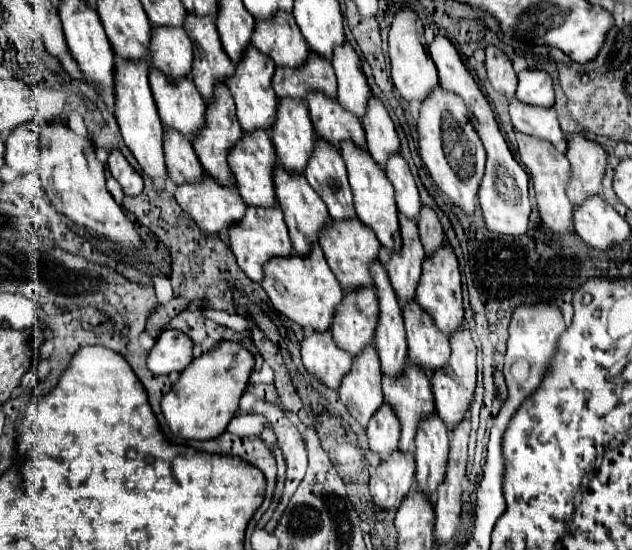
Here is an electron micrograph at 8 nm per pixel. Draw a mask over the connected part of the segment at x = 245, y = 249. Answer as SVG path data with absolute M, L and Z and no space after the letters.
M249 206L245 210L245 216L241 222L229 226L229 246L241 266L241 270L255 282L263 280L263 264L271 256L289 256L293 252L289 234L287 234L287 224L283 220L283 212L279 206L273 208L257 208Z

